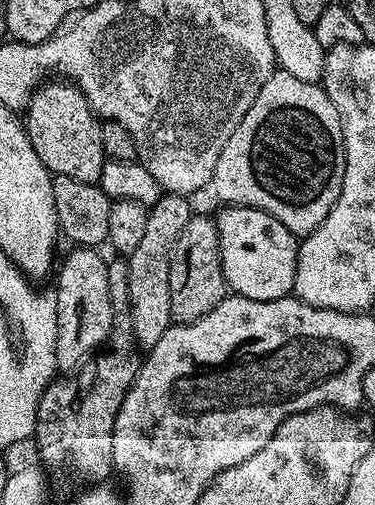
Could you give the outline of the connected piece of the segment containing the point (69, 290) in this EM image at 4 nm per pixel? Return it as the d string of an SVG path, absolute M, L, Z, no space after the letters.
M80 246L71 251L63 262L61 259L56 272L58 290L53 291L58 313L54 333L54 361L59 371L74 370L86 357L89 359L110 337L114 319L112 300L108 296L107 259L102 259L93 246Z

